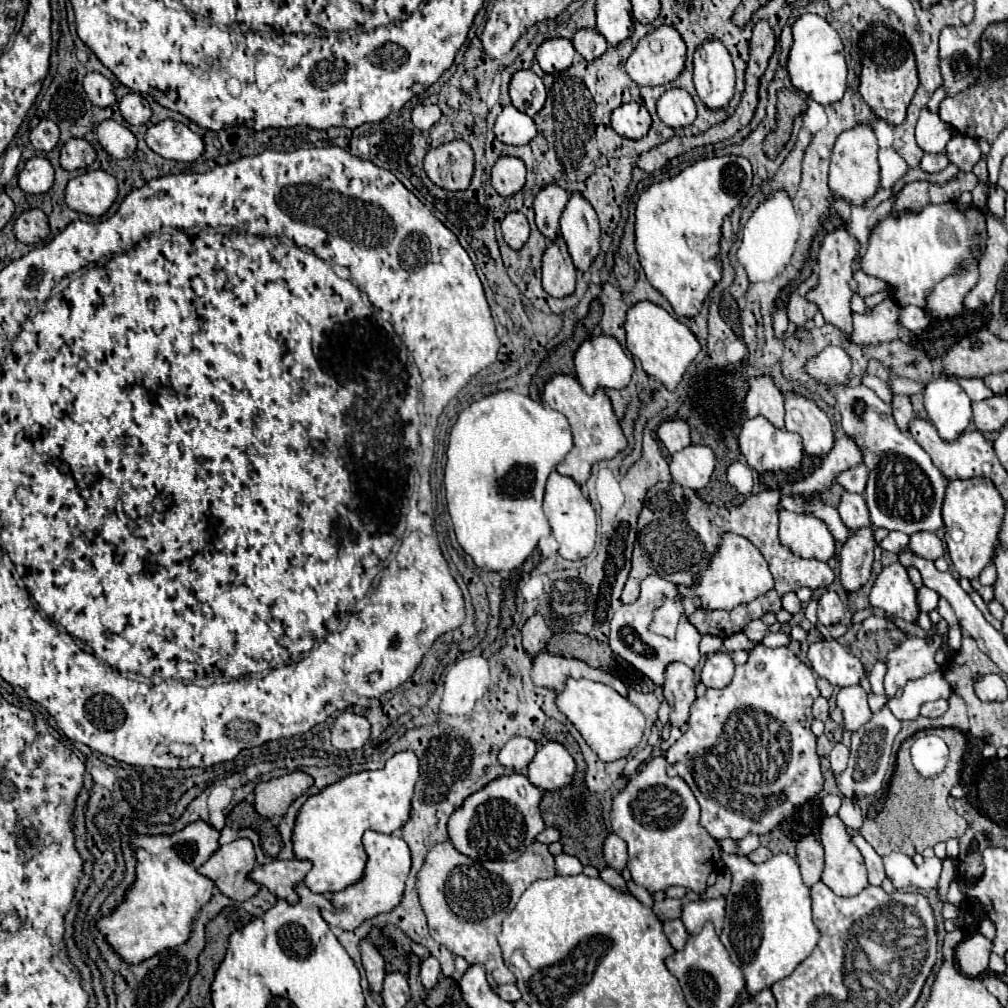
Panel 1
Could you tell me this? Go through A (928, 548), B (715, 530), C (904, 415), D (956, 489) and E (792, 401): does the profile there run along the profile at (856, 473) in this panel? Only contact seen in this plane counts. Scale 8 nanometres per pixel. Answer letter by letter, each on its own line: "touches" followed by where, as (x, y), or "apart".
A: apart
B: touches (847, 468)
C: apart
D: apart
E: apart

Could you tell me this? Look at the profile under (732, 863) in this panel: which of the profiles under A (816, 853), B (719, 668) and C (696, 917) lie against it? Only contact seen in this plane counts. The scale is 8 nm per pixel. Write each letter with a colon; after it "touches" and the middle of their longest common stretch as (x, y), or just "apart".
A: touches (801, 873)
B: apart
C: touches (724, 914)

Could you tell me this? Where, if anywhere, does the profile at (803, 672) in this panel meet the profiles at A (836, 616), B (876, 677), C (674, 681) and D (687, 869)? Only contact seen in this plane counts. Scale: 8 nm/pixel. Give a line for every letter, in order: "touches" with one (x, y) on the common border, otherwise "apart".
A: apart
B: apart
C: touches (689, 713)
D: touches (693, 794)

